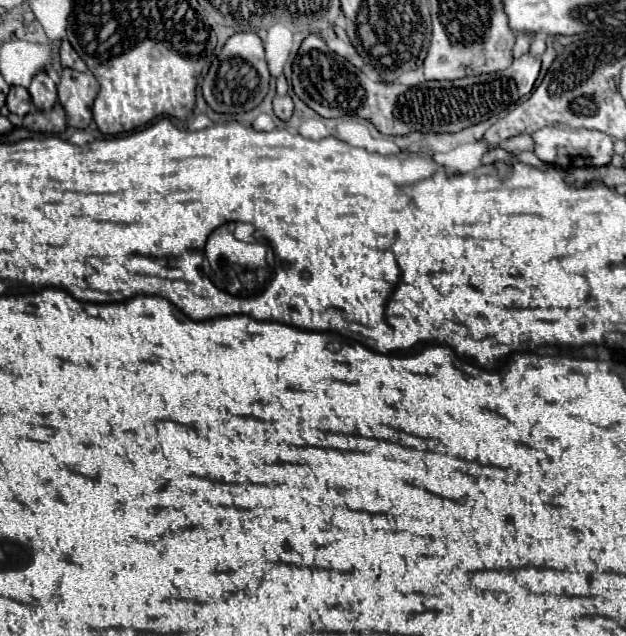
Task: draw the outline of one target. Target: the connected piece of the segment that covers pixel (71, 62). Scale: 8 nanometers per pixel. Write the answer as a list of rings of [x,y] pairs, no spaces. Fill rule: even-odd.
[[[64,39],[60,45],[60,63],[62,63],[62,67],[70,67],[76,71],[88,71],[86,63],[78,57],[78,53],[72,49],[68,39]]]

